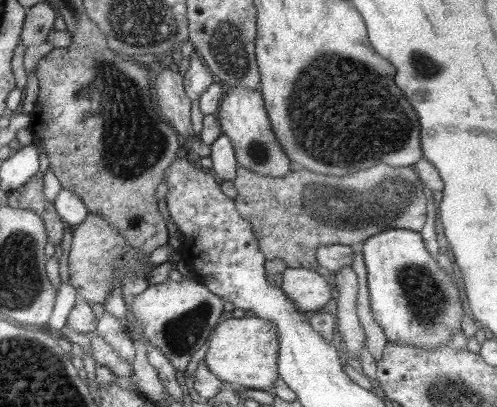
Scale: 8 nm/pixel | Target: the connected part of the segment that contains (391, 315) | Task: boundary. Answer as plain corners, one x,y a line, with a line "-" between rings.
406,229
385,230
358,245
367,272
372,319
384,331
386,342
429,350
446,341
460,328
462,308
454,278
448,276
426,250
420,233

